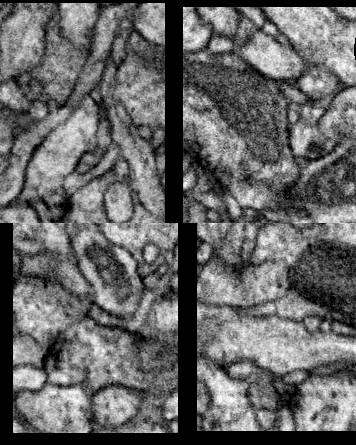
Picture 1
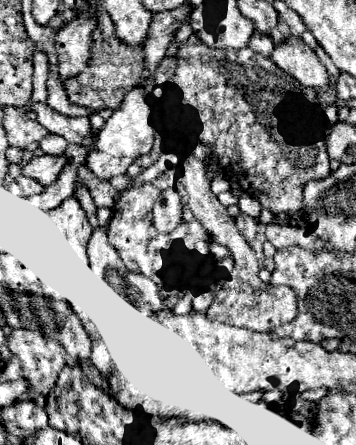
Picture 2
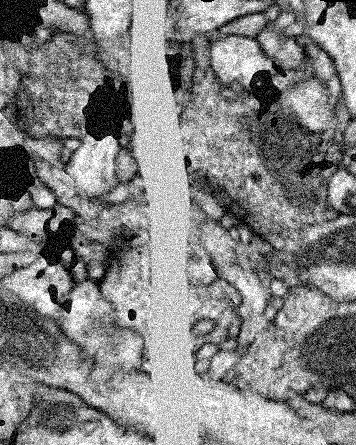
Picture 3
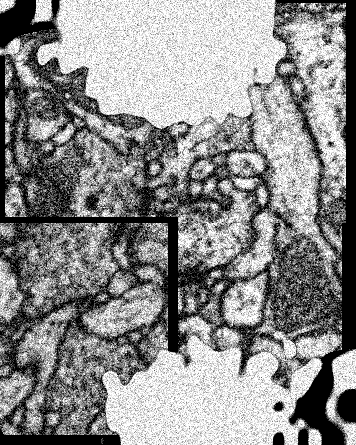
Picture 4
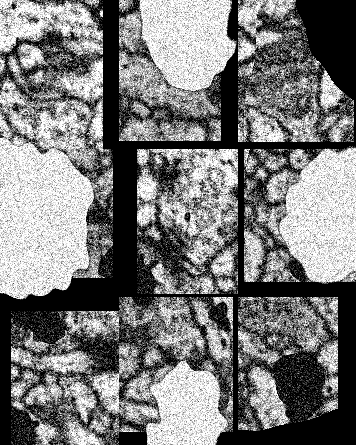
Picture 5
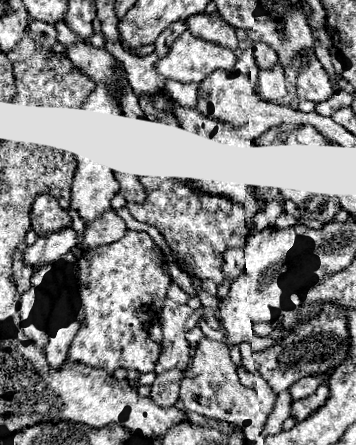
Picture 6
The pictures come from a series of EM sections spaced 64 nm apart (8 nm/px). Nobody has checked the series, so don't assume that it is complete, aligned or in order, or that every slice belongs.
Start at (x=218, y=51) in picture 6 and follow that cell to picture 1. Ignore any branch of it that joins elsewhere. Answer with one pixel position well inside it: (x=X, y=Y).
(x=157, y=19)

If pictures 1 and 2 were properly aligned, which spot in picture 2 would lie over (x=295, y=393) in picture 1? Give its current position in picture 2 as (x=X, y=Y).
(x=315, y=408)

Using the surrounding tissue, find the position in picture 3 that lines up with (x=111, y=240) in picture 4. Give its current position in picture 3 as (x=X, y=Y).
(x=205, y=177)

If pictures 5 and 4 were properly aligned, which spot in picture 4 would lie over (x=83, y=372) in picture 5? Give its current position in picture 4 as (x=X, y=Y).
(x=22, y=183)

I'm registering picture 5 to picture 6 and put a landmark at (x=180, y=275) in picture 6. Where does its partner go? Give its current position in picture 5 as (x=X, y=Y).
(x=152, y=233)

